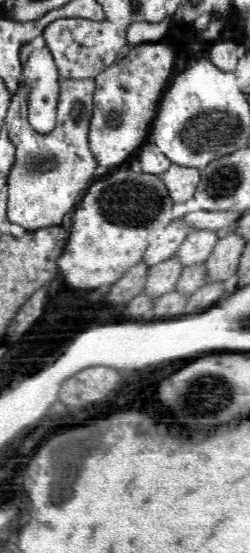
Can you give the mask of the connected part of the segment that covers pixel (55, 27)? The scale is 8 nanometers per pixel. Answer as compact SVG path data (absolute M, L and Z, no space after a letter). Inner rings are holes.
M81 17L61 18L52 21L43 31L47 49L51 51L59 70L60 77L74 80L95 77L106 67L119 61L119 50L129 45L126 38L126 26L103 21L93 21Z

